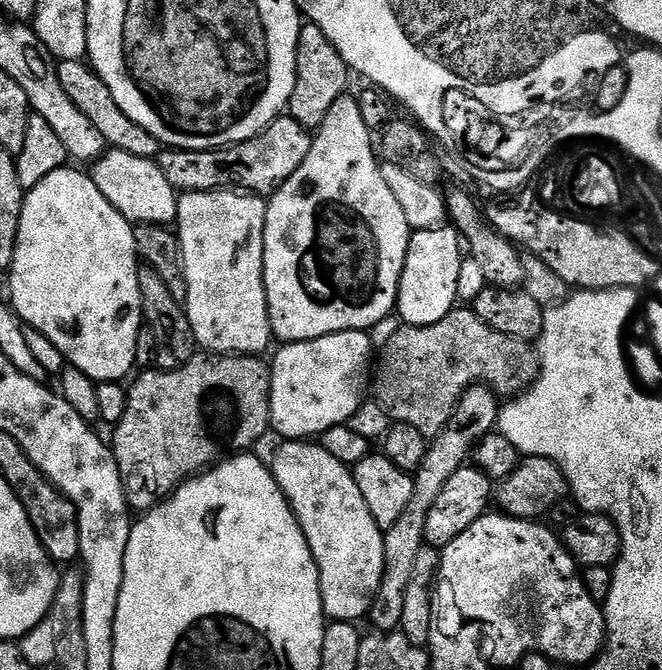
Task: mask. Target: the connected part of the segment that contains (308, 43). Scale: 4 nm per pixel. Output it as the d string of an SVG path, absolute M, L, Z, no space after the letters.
M305 23L300 29L298 38L298 50L296 51L296 81L294 82L294 94L290 94L287 115L293 116L302 127L315 130L326 122L326 114L330 114L330 106L338 102L340 96L345 95L350 77L350 69L347 62L334 50L330 38L318 30L318 26Z

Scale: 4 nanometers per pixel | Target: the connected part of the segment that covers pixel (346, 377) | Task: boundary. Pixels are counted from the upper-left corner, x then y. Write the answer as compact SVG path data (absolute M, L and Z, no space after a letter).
M367 331L363 332L335 332L329 336L322 338L314 338L313 340L303 340L297 344L285 343L280 346L276 352L276 357L270 360L272 369L272 389L270 390L270 410L272 411L272 422L270 425L273 433L284 436L285 441L289 440L308 440L309 438L318 438L326 430L330 430L339 424L347 424L348 419L354 414L354 410L358 410L358 406L365 403L367 394L370 392L370 381L374 376L374 349L372 346L372 337Z

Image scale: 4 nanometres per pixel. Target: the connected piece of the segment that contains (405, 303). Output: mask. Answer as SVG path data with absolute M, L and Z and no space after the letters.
M441 226L413 232L408 239L408 253L396 295L395 311L405 325L421 328L442 322L457 307L458 274L462 267L462 237L455 227Z

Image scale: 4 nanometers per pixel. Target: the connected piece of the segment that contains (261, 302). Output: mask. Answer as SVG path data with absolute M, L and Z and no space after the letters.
M221 190L219 192L185 192L177 199L175 231L180 238L180 253L184 263L184 281L186 282L186 295L183 303L190 318L190 326L194 330L197 345L208 354L227 354L230 356L260 356L268 348L268 343L273 343L274 337L270 326L268 313L268 299L264 289L264 227L268 205L265 197L249 194L239 190Z

